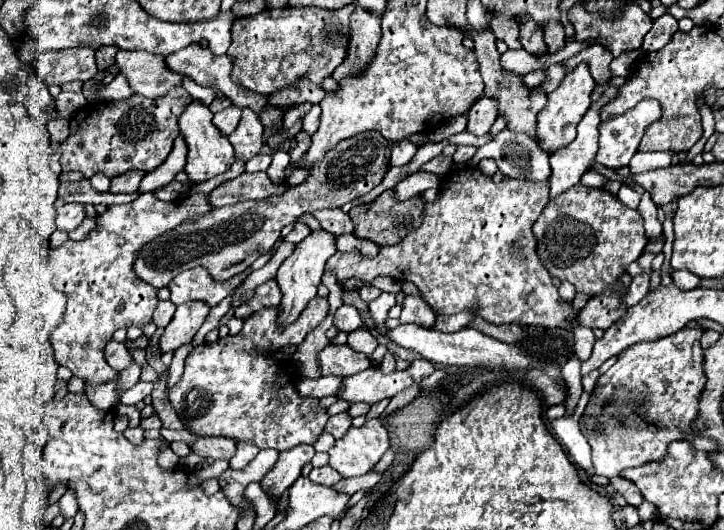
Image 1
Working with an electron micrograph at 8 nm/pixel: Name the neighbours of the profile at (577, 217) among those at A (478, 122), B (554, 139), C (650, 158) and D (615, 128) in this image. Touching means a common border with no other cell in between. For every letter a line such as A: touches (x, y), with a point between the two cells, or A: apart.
A: apart
B: apart
C: apart
D: apart

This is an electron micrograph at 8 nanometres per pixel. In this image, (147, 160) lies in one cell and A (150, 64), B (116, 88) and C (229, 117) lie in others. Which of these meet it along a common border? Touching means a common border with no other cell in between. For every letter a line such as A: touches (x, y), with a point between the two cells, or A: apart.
A: touches (156, 97)
B: touches (115, 100)
C: apart

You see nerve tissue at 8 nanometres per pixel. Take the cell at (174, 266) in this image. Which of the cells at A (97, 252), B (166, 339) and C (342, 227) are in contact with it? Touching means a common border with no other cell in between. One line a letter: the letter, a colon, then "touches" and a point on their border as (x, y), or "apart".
A: touches (153, 239)
B: apart
C: touches (326, 208)

